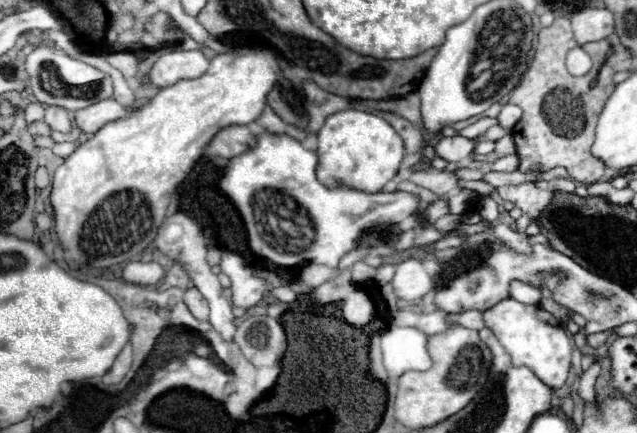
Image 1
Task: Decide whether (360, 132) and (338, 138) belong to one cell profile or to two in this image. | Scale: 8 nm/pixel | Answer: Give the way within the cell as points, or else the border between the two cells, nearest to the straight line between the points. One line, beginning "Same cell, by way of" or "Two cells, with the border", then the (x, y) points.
Same cell, by way of (349, 130)

